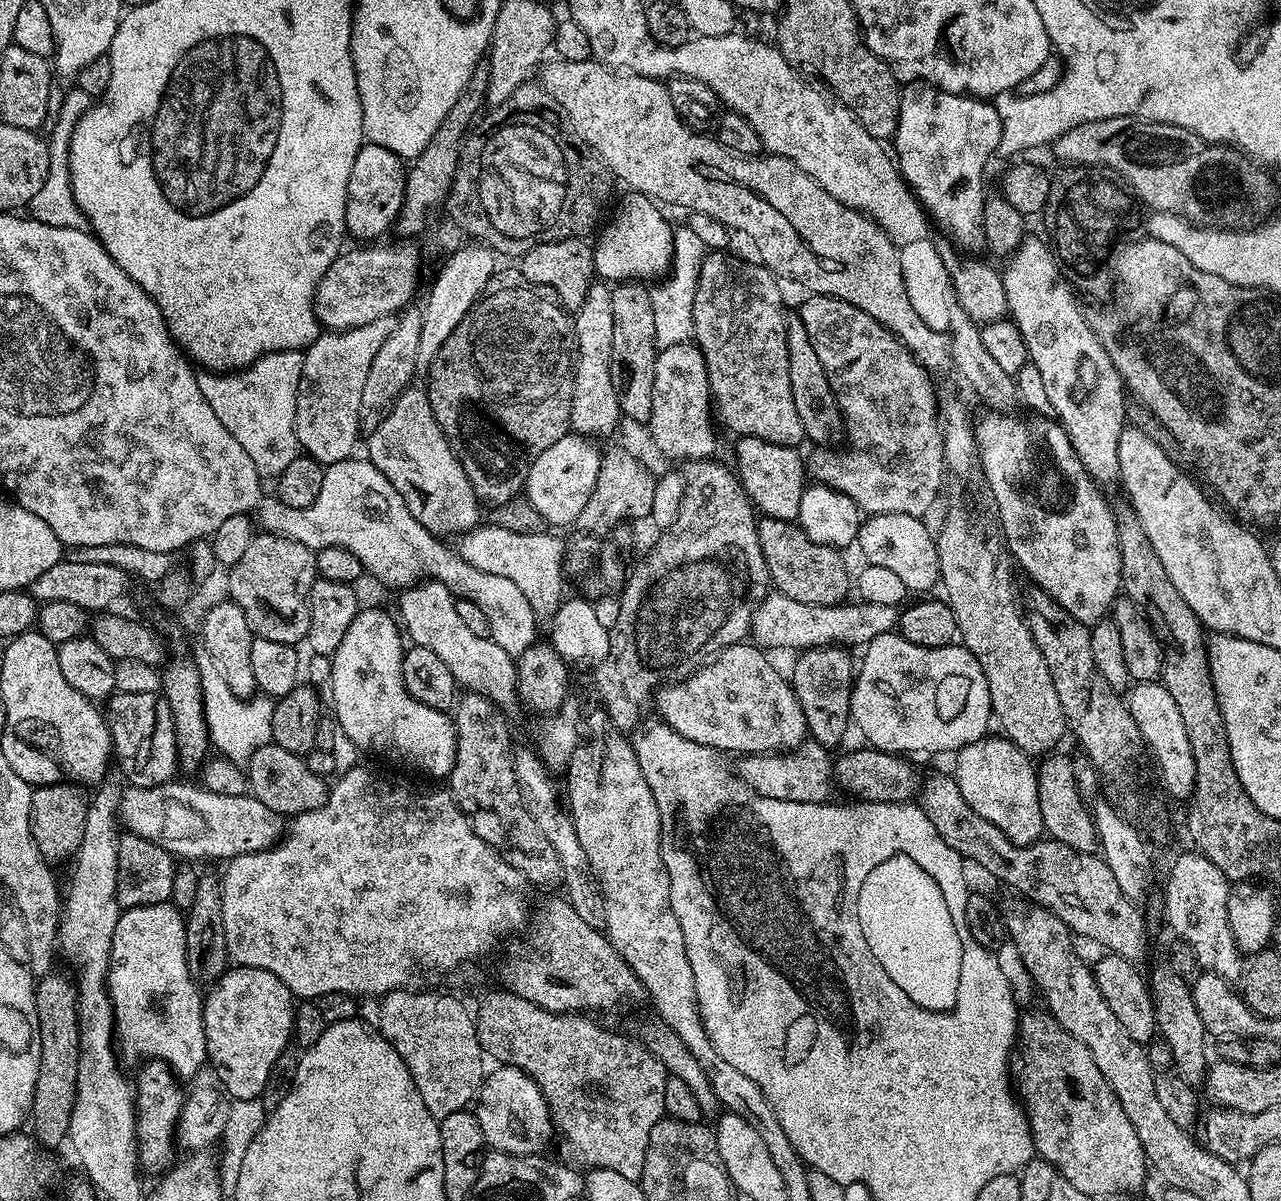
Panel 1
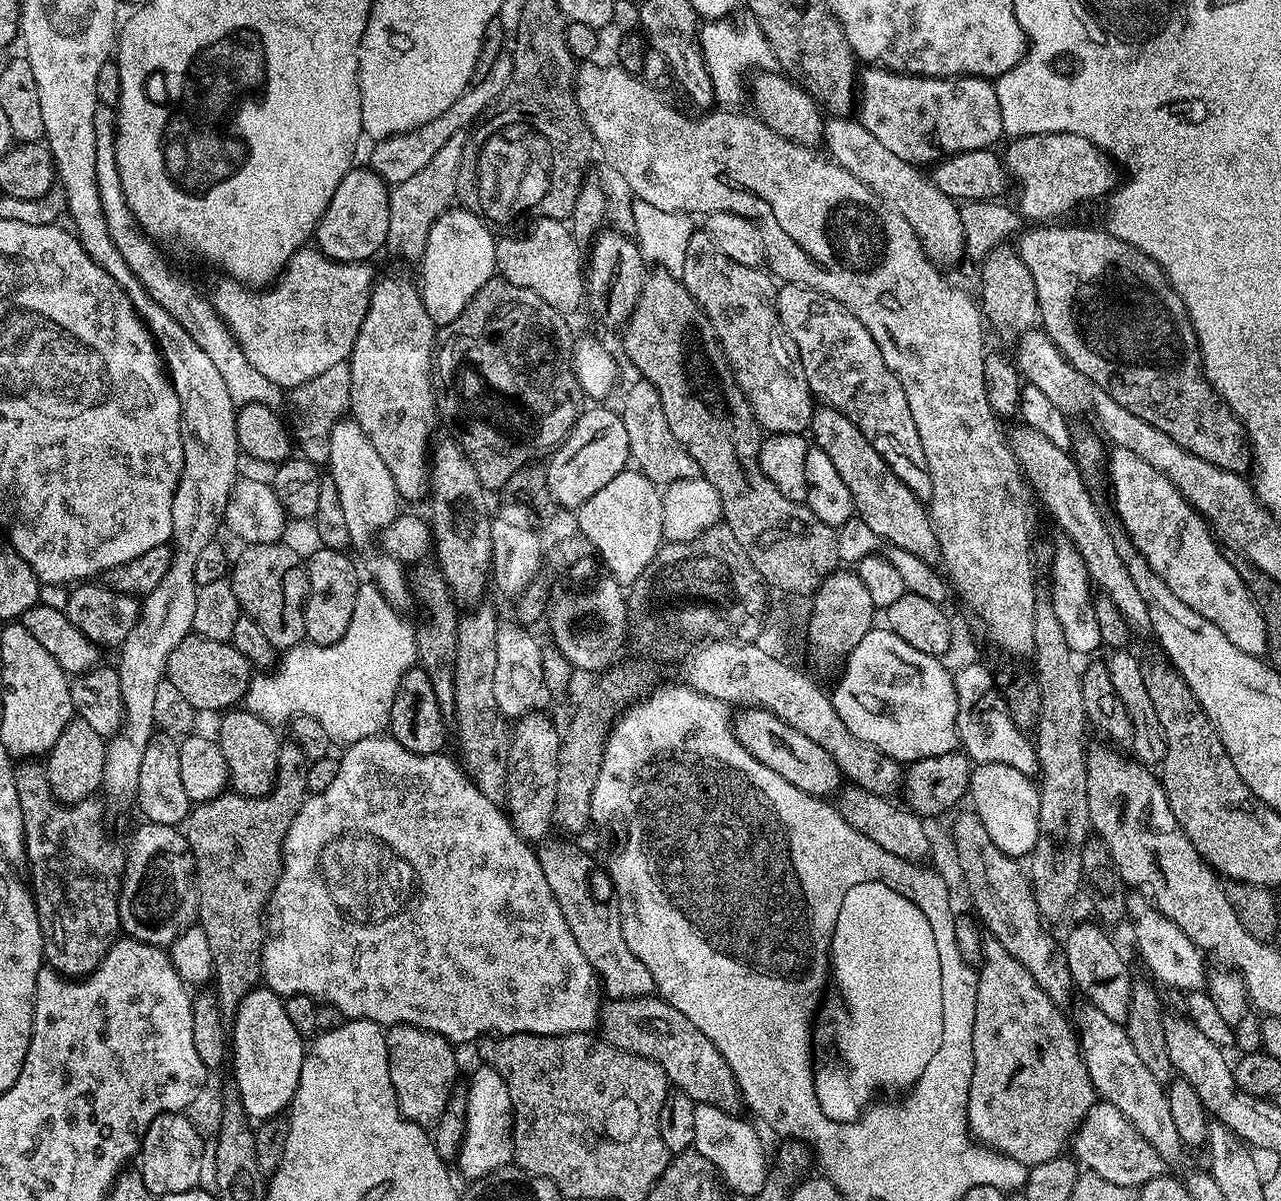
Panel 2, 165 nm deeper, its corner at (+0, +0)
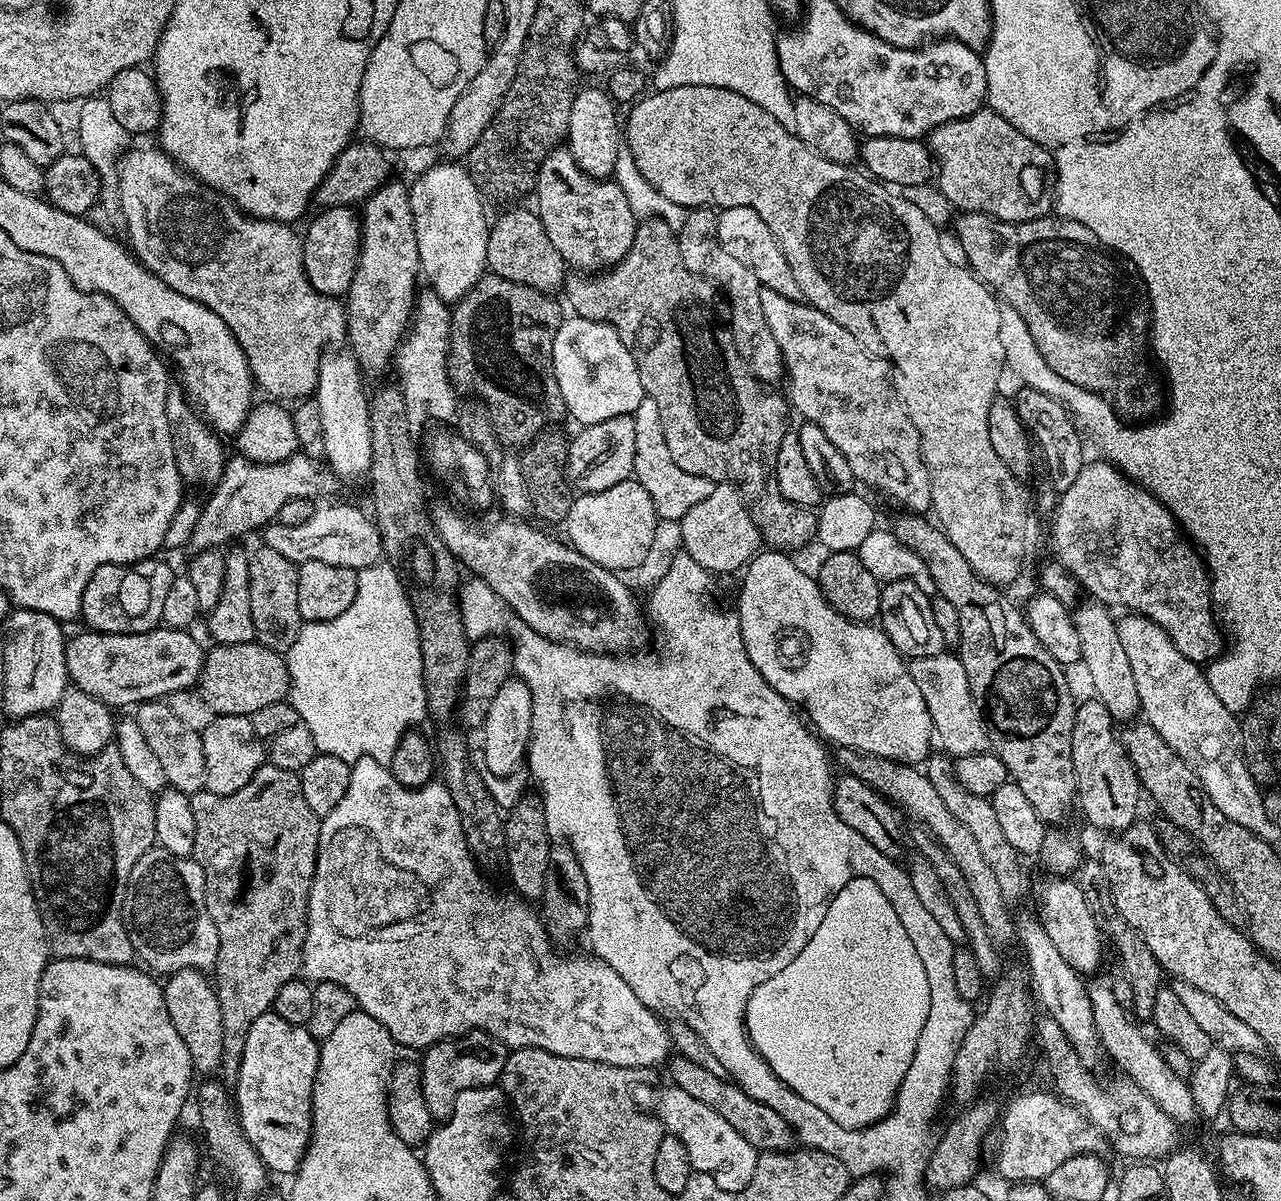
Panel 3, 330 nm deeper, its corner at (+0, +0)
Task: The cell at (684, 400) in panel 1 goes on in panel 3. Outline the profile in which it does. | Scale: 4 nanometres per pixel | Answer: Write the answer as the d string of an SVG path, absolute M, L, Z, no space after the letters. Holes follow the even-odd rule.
M645 395L644 400L638 402L638 410L632 413L632 417L634 418L634 466L632 467L634 478L646 490L646 494L650 494L656 507L656 515L661 521L679 522L686 514L686 510L690 510L690 506L698 506L698 502L703 502L707 498L714 487L713 481L707 480L704 476L696 476L688 469L678 466L674 458L670 458L670 446L666 446L666 434L662 434L662 414L658 414L658 402L654 402L652 396Z

